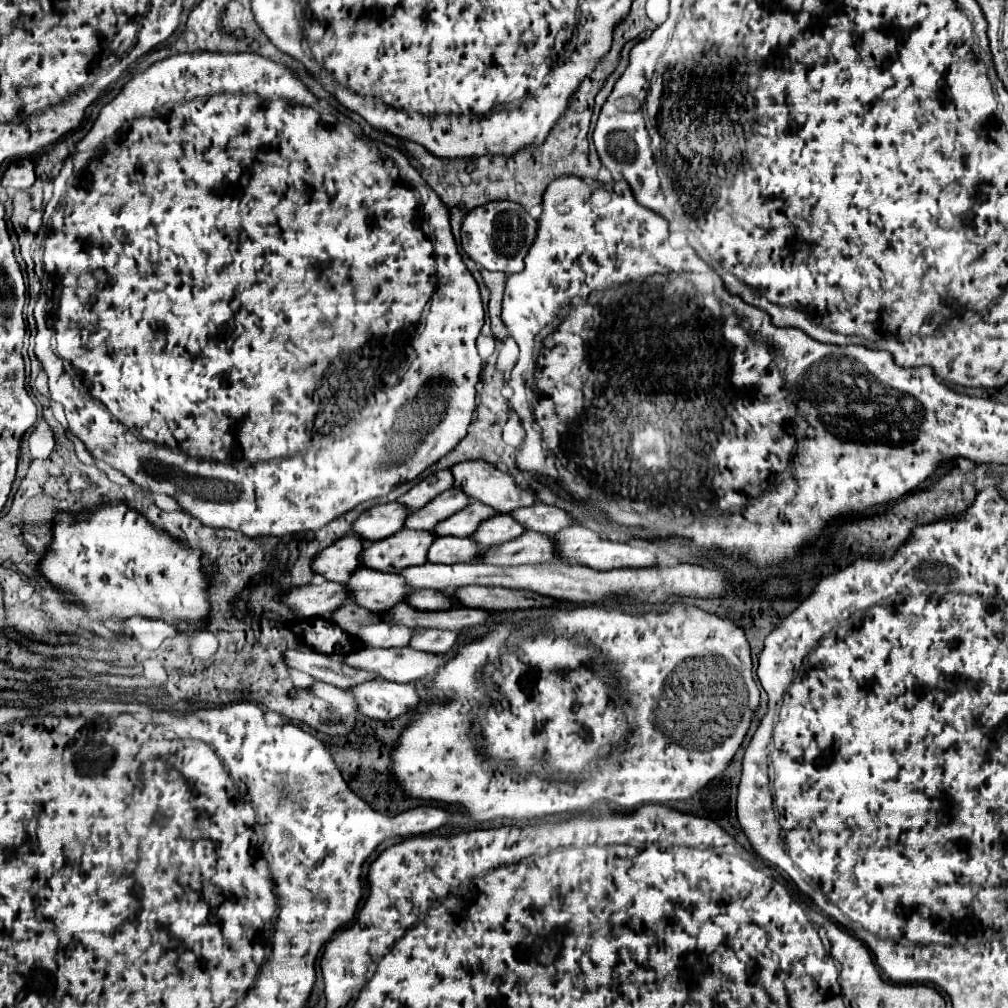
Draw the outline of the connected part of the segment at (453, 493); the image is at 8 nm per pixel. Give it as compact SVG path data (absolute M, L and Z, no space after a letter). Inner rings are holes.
M459 488L445 490L443 494L439 494L433 502L423 506L421 510L411 512L409 522L405 522L405 528L433 530L439 522L443 522L445 518L463 510L465 506L469 506L469 502L471 502L471 498L463 490L459 490Z

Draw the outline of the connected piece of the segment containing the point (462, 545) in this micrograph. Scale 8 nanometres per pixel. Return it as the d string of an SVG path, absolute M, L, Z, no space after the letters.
M437 538L429 548L429 562L455 564L455 562L477 562L485 548L477 546L471 538Z

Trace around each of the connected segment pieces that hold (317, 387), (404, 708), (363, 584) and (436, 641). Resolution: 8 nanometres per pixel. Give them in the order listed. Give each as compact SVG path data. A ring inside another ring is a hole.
M199 52L199 54L175 54L169 56L165 60L159 60L155 64L151 64L147 70L135 74L123 88L121 92L101 108L91 132L81 140L79 148L91 148L95 150L93 156L89 158L89 162L79 170L71 170L69 176L65 176L65 170L61 170L61 174L53 180L55 190L51 200L45 206L45 214L49 218L45 218L41 234L43 234L43 266L45 272L49 276L49 288L45 288L45 314L43 320L47 324L47 328L51 330L51 338L37 338L35 340L35 354L49 378L49 392L51 392L51 400L63 404L65 408L65 416L69 422L69 430L81 438L85 442L85 446L91 450L91 454L99 460L105 460L107 464L111 464L113 468L119 468L127 478L131 478L139 488L147 488L149 492L163 492L173 496L185 512L189 512L191 516L199 518L203 524L213 526L213 528L231 528L237 532L243 532L245 536L287 536L287 534L297 534L303 530L319 530L325 524L333 522L335 518L341 516L341 512L353 510L357 504L365 502L365 500L373 500L373 498L381 498L387 496L397 484L401 482L411 482L415 480L423 470L427 470L431 464L435 464L437 460L441 460L447 452L451 452L459 440L467 434L467 428L473 420L475 408L477 408L477 382L481 380L481 370L483 370L483 360L479 358L475 340L481 334L483 328L483 304L481 304L481 296L479 296L479 288L475 278L471 276L471 272L467 270L467 266L461 260L461 254L457 252L457 244L453 240L451 234L451 226L449 226L449 212L443 206L443 202L437 198L437 194L427 186L427 182L419 176L419 172L407 162L407 158L403 154L399 154L397 150L381 144L381 142L373 142L373 140L361 140L355 132L353 132L355 124L339 114L335 108L331 108L327 102L317 100L301 82L299 78L285 66L271 62L259 54L251 54L251 52L241 52L241 54L229 54L229 52ZM431 378L441 378L449 382L449 392L447 392L447 412L445 418L441 420L441 424L437 424L427 436L425 440L413 450L411 456L407 456L403 464L399 464L397 468L391 470L383 470L381 464L387 458L387 434L393 426L395 420L395 412L399 406L403 406L409 398L415 398L415 394L419 394L419 390L423 388L423 384ZM167 476L171 478L183 478L183 480L191 480L191 484L169 484Z
M373 680L349 690L359 702L359 712L375 720L395 720L417 710L421 698L415 684L397 684L389 680Z
M357 570L353 578L345 584L351 592L351 598L373 612L391 610L395 604L407 602L411 588L401 574L381 574L377 570Z
M423 630L413 636L411 646L425 652L445 654L457 644L457 632L453 630Z

